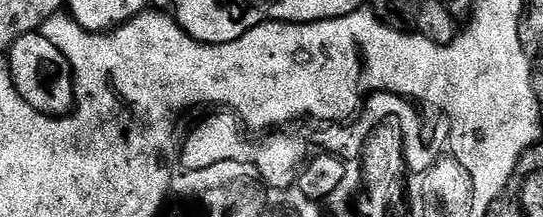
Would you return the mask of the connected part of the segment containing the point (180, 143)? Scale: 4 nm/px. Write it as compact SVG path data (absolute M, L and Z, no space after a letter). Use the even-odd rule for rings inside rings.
M209 103L205 107L193 105L188 113L178 118L173 150L171 157L185 157L187 165L177 165L179 168L201 168L211 163L232 160L233 163L249 164L255 161L259 169L265 173L265 177L271 179L275 185L289 185L293 179L293 169L297 167L299 157L303 155L303 143L295 141L295 137L277 137L267 143L261 143L259 147L251 147L249 139L237 137L237 113L230 106L220 106L219 103Z

